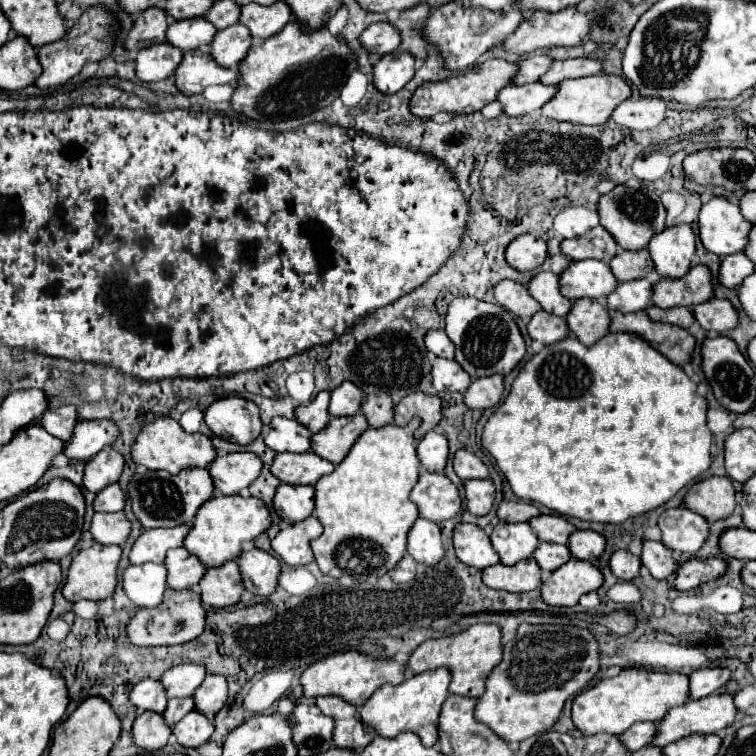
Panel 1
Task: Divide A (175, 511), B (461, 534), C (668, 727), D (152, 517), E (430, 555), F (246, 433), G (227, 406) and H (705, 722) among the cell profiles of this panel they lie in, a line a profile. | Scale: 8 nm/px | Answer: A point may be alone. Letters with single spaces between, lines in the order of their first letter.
A D
B
C H
E
F G

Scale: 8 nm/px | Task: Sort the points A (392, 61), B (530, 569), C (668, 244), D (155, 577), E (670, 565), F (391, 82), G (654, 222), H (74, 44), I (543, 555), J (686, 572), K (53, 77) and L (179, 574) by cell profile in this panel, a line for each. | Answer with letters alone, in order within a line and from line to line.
A F
B
C
D
E
G
H K
I
J
L

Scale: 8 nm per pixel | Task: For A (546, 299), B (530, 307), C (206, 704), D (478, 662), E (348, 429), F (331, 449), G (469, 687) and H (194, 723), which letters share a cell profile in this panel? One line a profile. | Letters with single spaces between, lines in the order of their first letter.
A
B
C
D G
E F
H

